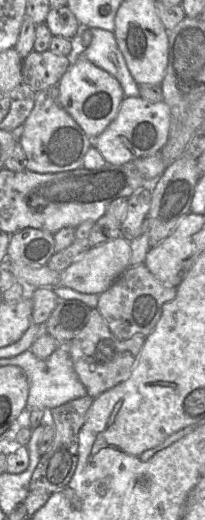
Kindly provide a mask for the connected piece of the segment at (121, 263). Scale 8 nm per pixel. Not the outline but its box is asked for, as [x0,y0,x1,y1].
[59,237,130,295]

